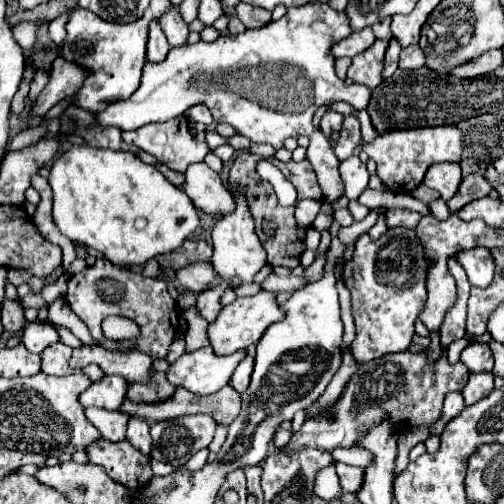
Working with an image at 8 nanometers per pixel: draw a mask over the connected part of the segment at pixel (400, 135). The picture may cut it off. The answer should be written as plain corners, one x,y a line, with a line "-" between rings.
456,126
422,128
422,130
394,130
380,134
372,142
364,144
364,152
376,162
378,176
392,192
412,192
424,180
426,170
436,162
460,162
463,150
463,134

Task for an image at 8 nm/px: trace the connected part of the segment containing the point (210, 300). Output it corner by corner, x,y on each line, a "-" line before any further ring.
222,282
220,286
212,288
210,292
202,292
202,294
198,296
196,308
198,308
200,316
206,318
208,322
214,322
216,316
220,314
220,310
222,310
222,306
220,306
220,296
222,296
224,290
226,290
226,284

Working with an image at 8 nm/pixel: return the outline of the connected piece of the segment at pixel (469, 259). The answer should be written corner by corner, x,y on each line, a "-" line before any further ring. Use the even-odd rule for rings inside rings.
488,248
462,250
456,254
456,260
464,266
472,286
486,288
494,278
494,258

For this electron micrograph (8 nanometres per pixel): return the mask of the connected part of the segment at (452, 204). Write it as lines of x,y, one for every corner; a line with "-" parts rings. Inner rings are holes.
470,174
462,180
462,186
458,188
458,194
452,200
448,200
448,208
450,208
450,212
458,212
462,206
466,206
466,202
474,202
482,196
488,196
490,190
492,188
484,180
484,176

